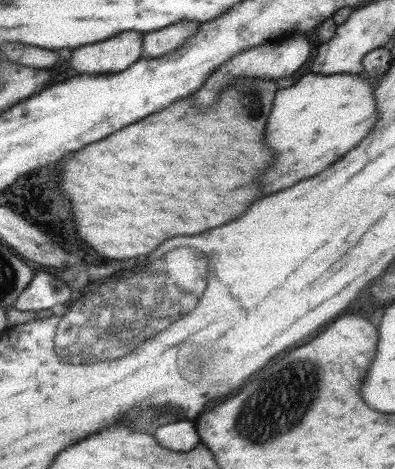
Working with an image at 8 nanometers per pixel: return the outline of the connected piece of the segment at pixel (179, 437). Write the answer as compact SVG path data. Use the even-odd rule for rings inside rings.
M174 422L159 426L153 435L155 442L172 452L185 453L199 444L199 436L190 422Z

